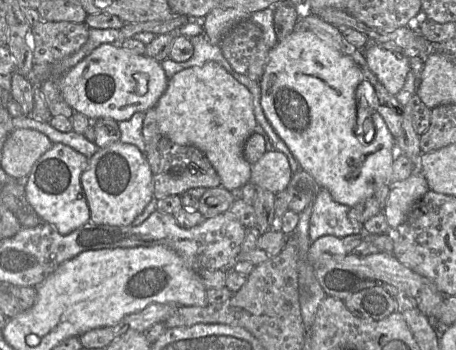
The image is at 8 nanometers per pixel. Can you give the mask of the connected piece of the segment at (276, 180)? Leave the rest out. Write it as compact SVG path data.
M270 151L252 165L250 182L276 194L287 189L291 177L288 158L282 152Z

